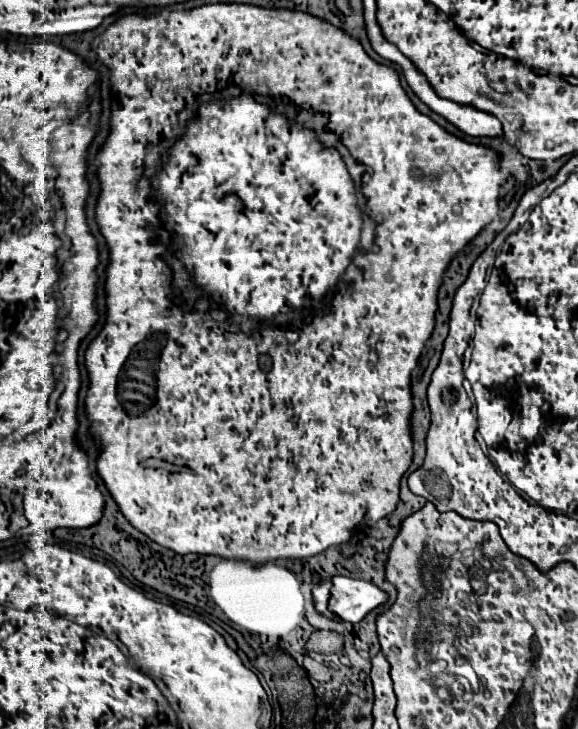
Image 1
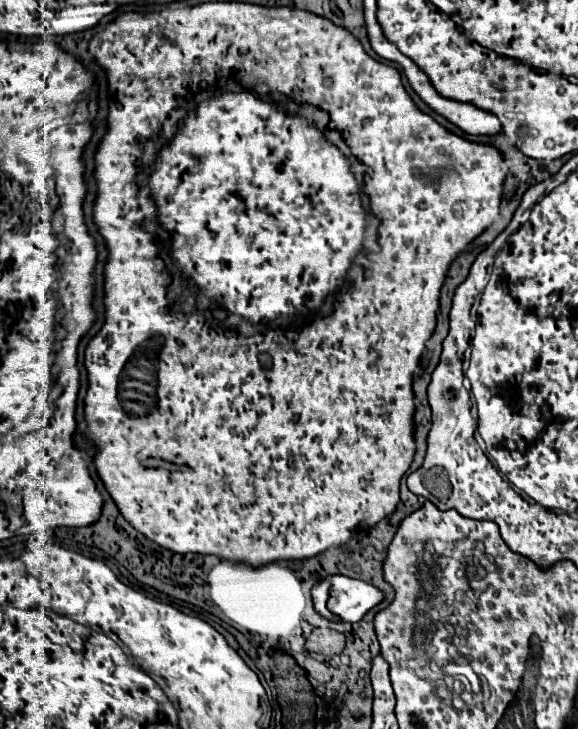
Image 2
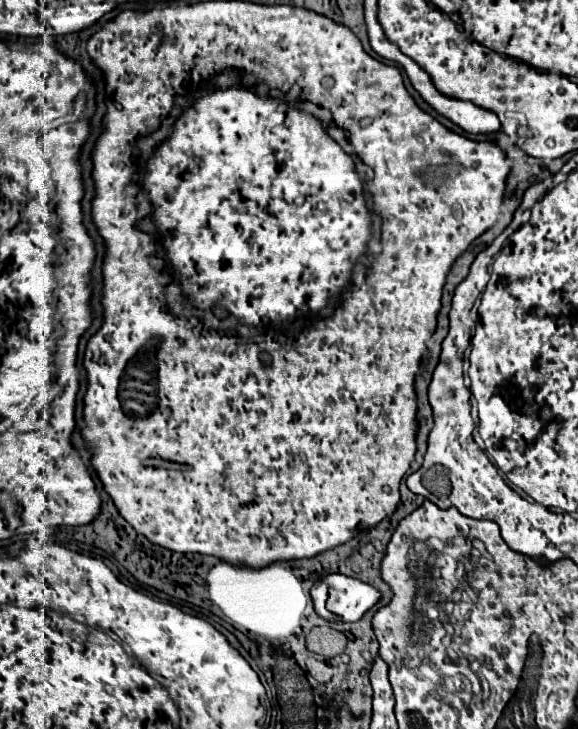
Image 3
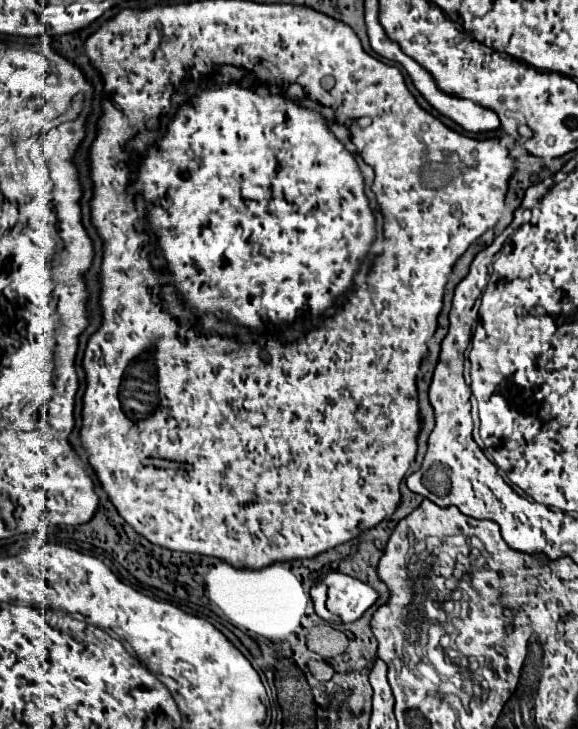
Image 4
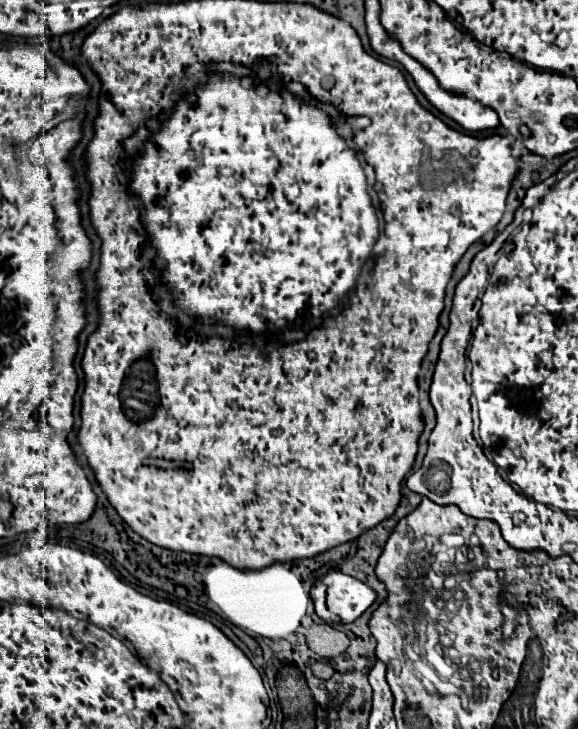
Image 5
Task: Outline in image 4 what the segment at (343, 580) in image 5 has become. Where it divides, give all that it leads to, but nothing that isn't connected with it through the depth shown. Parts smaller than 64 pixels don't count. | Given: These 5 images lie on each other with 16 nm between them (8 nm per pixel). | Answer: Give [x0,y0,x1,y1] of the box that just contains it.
[324,572,380,622]

